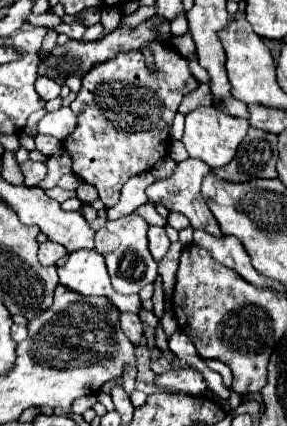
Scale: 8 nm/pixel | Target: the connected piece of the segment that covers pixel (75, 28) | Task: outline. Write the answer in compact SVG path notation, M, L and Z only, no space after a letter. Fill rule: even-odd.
M60 23L58 27L50 27L50 29L56 31L56 33L66 33L70 39L80 39L84 35L84 31L86 31L86 27L82 23L70 23L70 25Z

